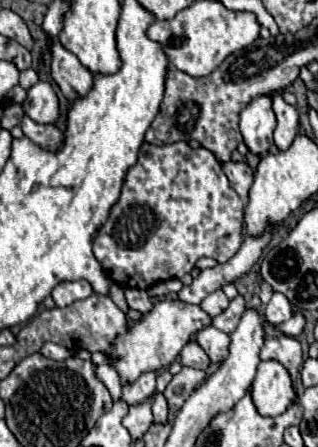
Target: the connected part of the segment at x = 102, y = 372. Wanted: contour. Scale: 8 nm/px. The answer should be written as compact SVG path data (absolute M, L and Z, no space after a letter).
M99 365L97 367L97 377L109 389L113 401L119 401L121 399L121 379L119 379L117 371L113 367L109 367L109 365Z

